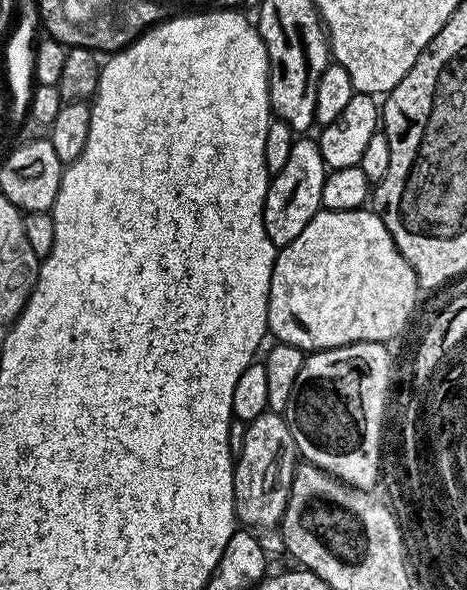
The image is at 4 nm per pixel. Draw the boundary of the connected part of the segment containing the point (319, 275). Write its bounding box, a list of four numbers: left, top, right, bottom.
[268,208,418,352]

